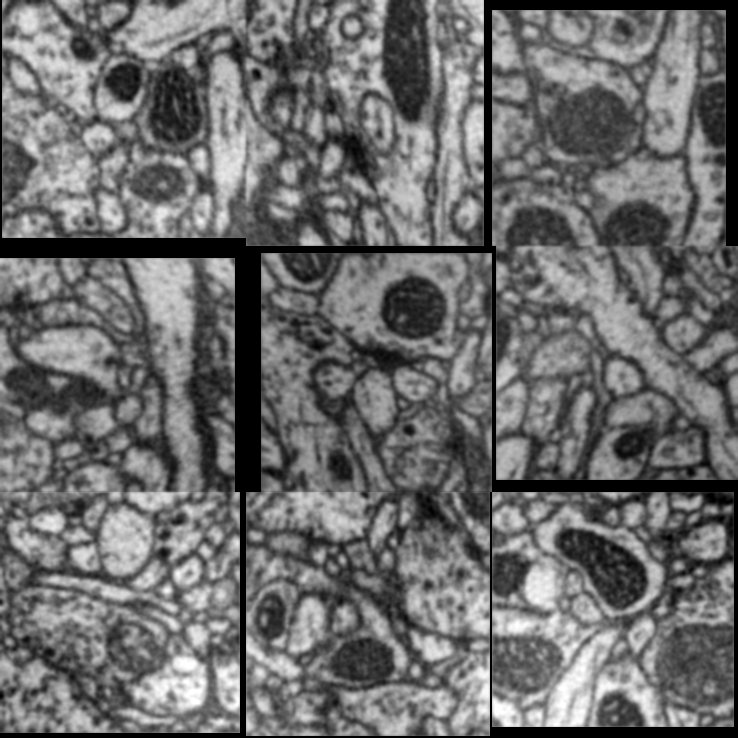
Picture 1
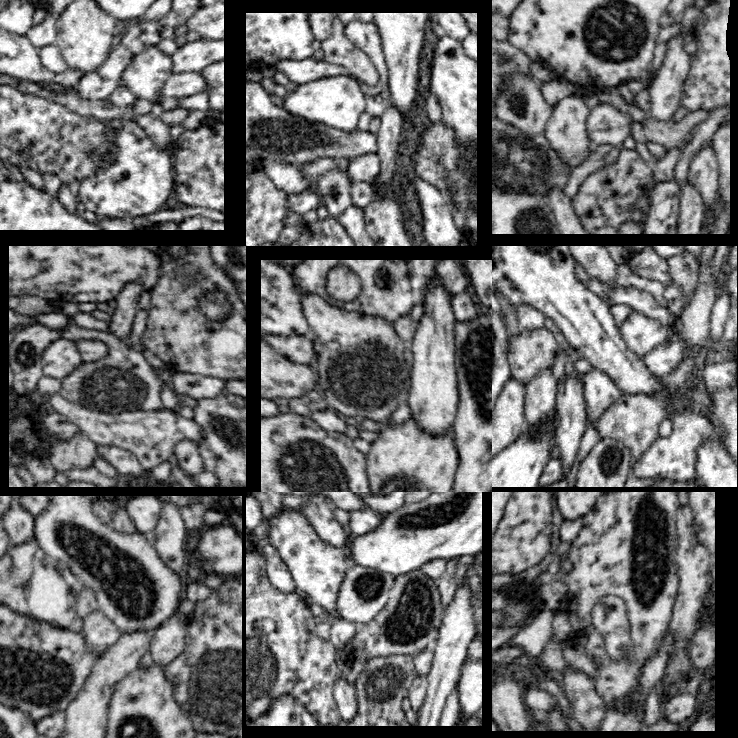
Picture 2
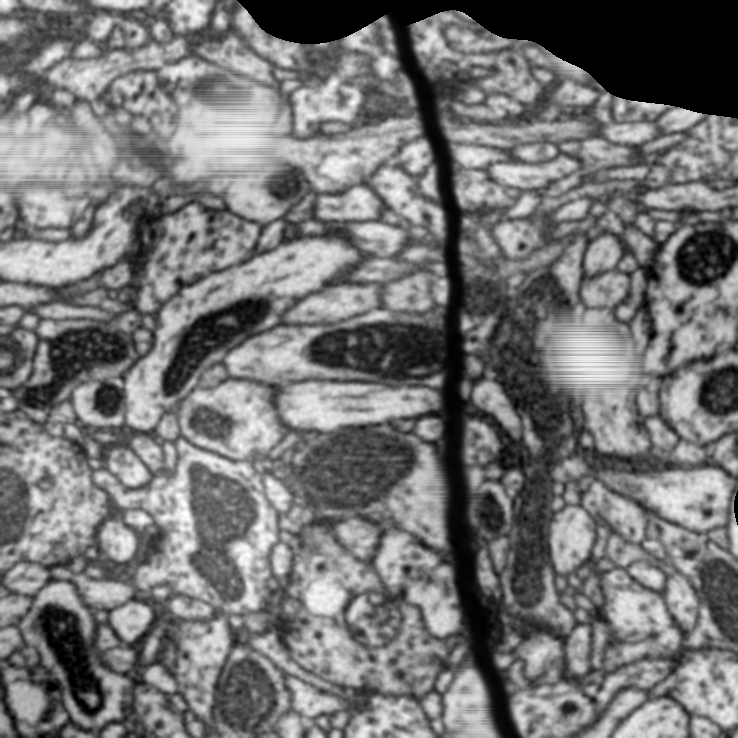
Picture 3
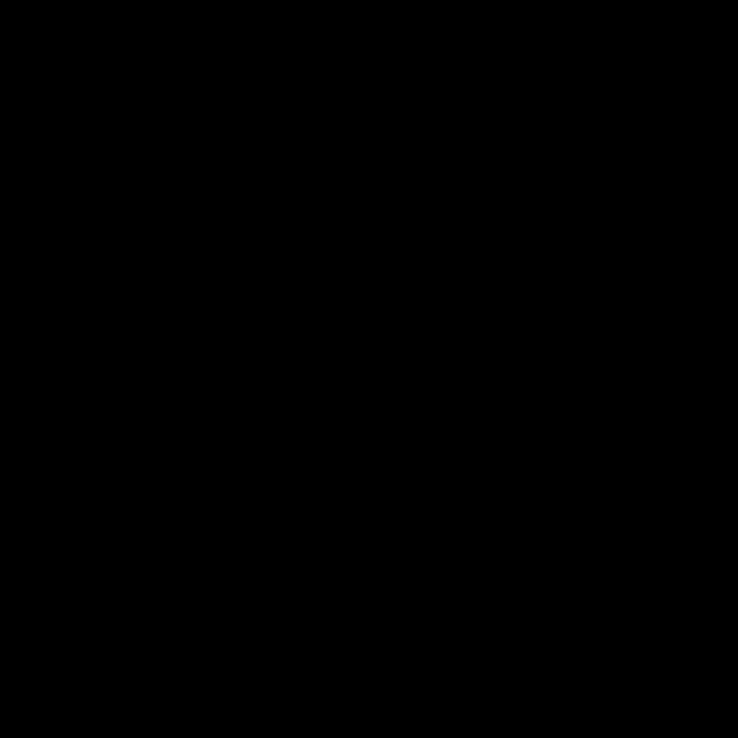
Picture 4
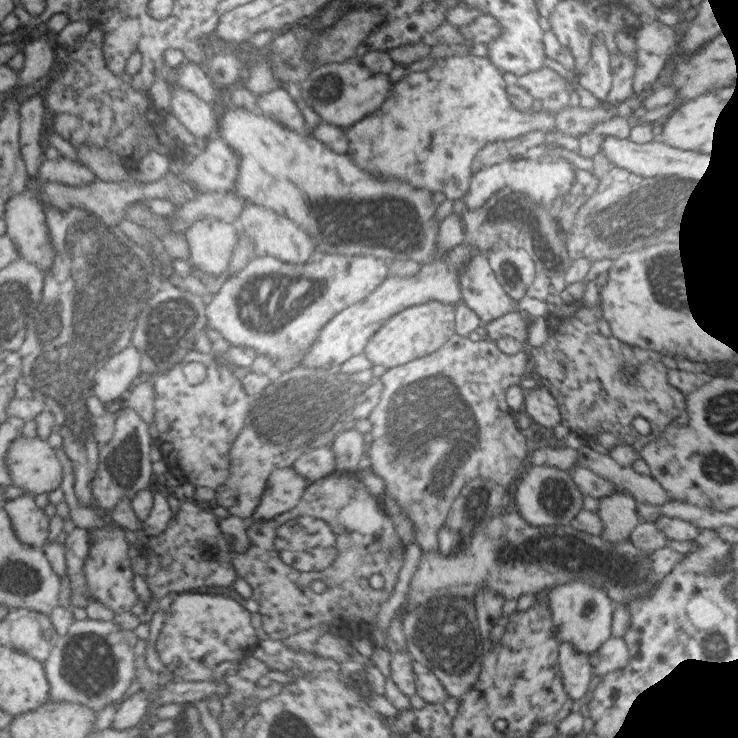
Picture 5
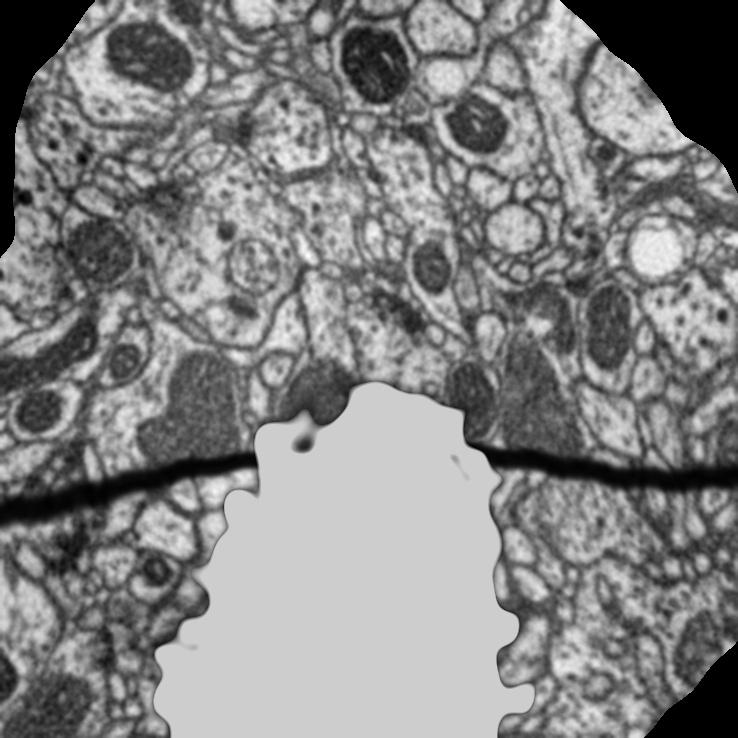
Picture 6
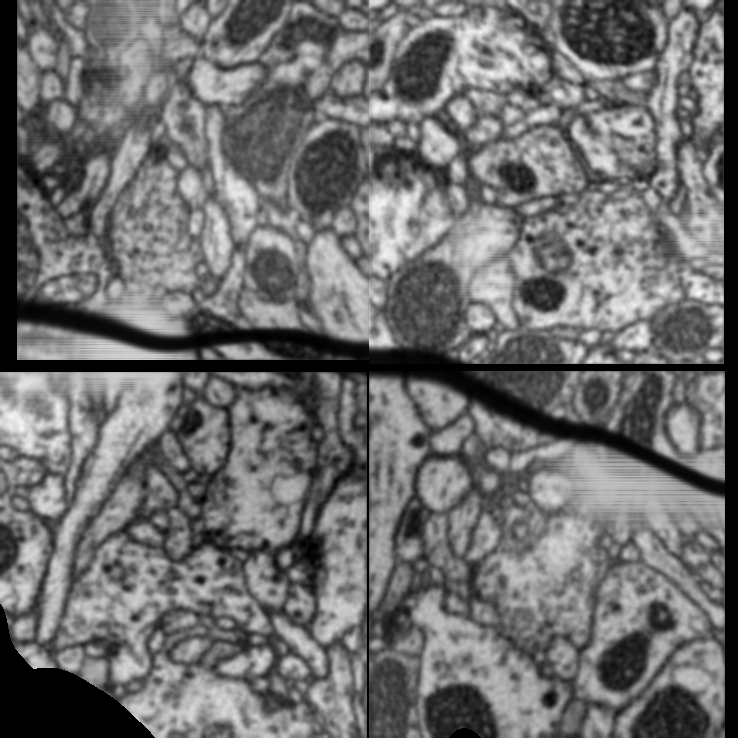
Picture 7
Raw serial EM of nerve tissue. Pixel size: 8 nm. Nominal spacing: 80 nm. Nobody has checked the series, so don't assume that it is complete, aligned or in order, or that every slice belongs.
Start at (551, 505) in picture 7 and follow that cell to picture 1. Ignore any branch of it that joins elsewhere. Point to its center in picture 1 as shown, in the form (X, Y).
(708, 542)

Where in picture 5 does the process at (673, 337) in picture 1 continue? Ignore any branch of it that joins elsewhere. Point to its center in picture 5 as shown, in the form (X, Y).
(199, 116)

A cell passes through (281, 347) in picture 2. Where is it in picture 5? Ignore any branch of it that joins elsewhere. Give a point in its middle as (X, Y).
(318, 461)

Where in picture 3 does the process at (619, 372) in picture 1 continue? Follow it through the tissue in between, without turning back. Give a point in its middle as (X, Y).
(356, 203)

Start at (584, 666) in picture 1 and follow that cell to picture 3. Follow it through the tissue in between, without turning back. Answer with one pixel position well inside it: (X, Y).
(11, 609)

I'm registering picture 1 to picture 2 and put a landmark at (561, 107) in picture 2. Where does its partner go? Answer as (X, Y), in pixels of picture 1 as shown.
(365, 371)

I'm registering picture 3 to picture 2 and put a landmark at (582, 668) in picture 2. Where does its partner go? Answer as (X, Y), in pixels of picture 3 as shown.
(109, 129)

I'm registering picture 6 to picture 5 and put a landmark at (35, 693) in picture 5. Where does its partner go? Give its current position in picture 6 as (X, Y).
(412, 23)

